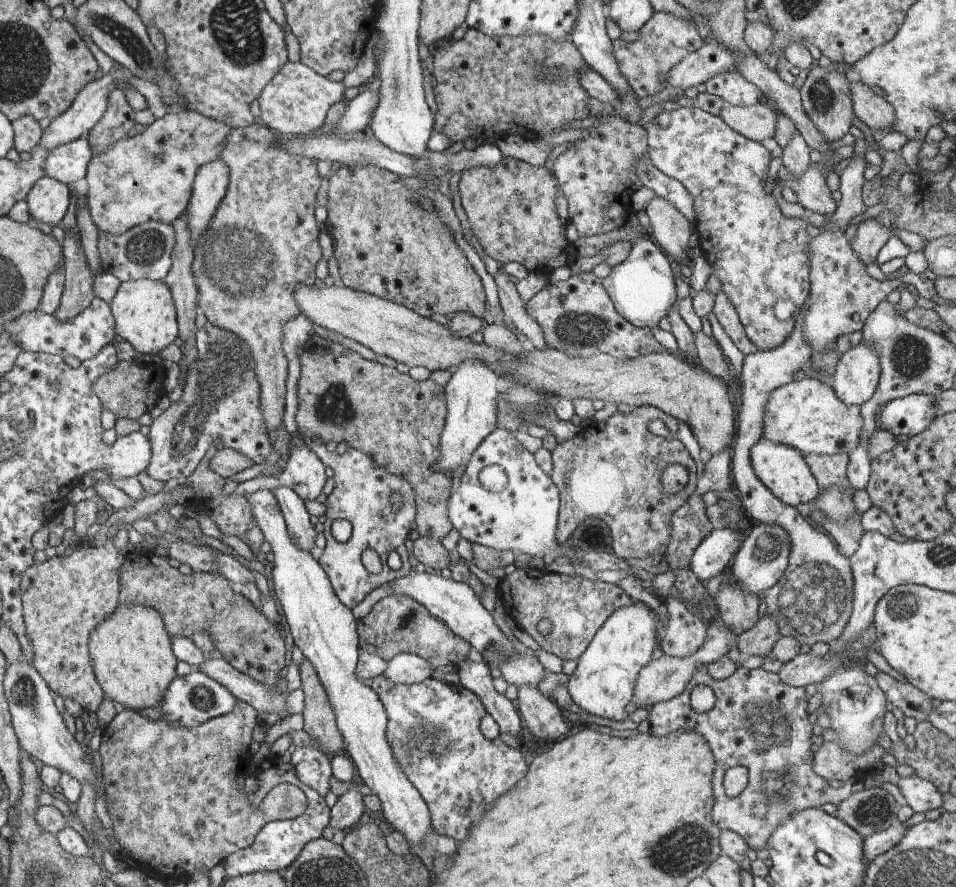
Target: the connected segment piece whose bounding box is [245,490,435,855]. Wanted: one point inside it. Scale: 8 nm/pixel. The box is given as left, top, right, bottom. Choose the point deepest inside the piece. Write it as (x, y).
(323, 628)

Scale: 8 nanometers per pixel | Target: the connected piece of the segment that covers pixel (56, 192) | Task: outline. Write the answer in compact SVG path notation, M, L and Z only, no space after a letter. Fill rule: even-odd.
M45 177L36 182L25 202L28 204L31 218L57 226L70 208L70 186L58 179Z

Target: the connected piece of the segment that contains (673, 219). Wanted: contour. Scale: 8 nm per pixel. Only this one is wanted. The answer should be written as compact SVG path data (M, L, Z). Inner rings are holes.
M654 196L645 209L652 232L649 237L671 260L691 266L688 238L693 232L683 212L662 196Z

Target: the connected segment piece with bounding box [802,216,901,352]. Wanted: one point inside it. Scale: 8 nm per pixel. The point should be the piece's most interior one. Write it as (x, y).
(842, 295)

